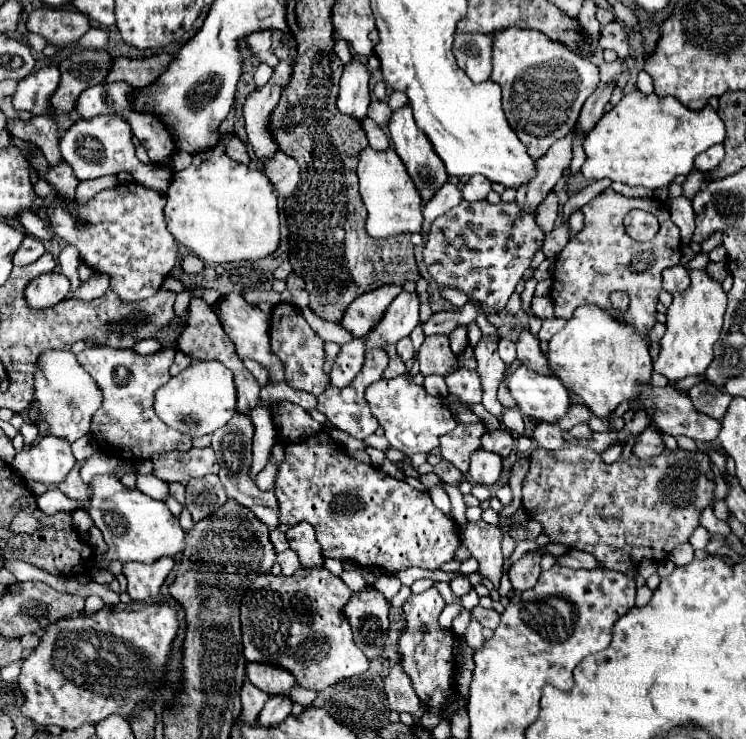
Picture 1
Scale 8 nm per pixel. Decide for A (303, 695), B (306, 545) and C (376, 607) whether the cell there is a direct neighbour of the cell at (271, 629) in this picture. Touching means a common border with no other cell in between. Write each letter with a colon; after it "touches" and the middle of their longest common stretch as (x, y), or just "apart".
A: touches (307, 688)
B: touches (311, 567)
C: touches (351, 629)

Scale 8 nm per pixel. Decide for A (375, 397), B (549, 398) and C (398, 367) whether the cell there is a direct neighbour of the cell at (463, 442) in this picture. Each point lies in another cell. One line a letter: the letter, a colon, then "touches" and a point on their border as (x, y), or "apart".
A: touches (446, 433)
B: apart
C: apart

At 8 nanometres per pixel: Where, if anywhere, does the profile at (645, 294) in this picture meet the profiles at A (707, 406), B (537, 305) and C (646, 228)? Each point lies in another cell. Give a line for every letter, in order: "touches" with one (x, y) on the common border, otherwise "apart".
A: apart
B: touches (553, 304)
C: touches (641, 210)

